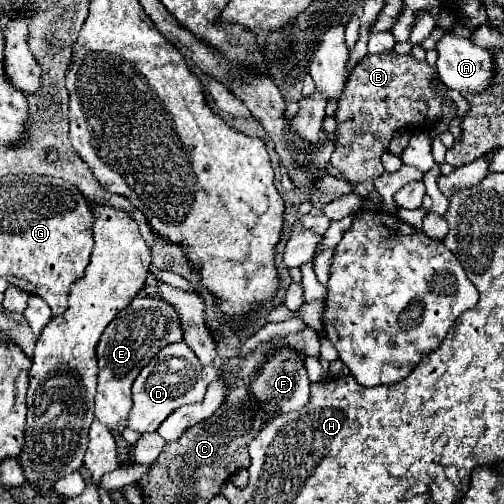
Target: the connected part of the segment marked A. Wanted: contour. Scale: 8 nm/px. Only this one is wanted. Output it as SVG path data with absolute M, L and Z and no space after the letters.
M444 34L436 46L438 50L438 62L436 62L436 72L440 80L452 88L458 90L462 96L466 94L480 94L492 86L492 80L496 76L496 64L494 58L480 46L474 46L470 40L454 36L454 34Z

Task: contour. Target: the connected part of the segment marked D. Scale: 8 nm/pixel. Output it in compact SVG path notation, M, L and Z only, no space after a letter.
M174 342L162 348L148 366L142 368L132 386L132 418L130 426L138 432L156 432L158 426L180 406L202 402L208 384L202 380L202 364L184 342Z

